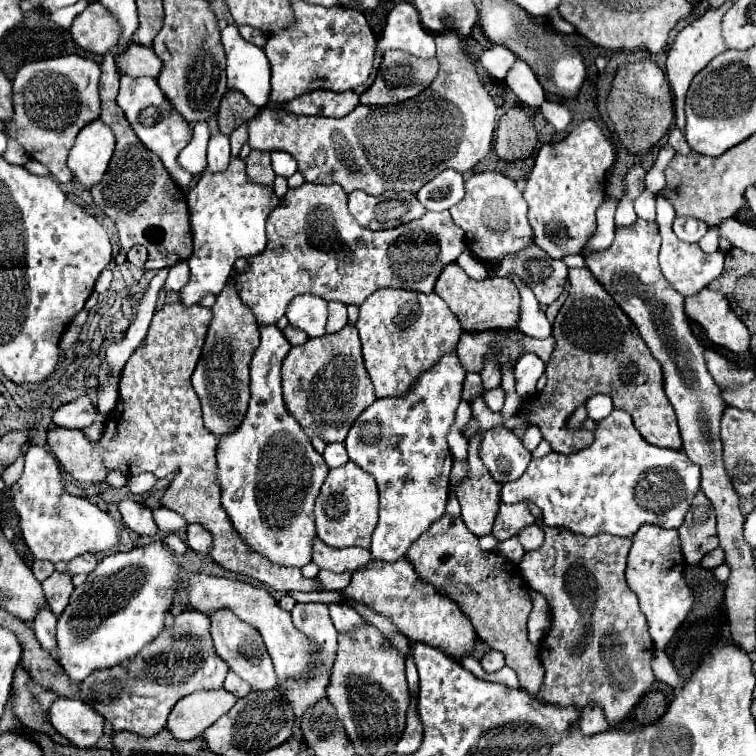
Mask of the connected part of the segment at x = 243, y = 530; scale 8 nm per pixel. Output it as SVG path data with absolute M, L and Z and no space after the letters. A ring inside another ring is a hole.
M277 325L261 327L261 343L251 359L251 401L249 411L235 433L229 433L219 439L217 445L217 463L219 463L219 485L221 485L221 503L233 521L237 533L255 549L265 555L269 561L285 567L303 567L311 561L311 545L315 537L315 517L313 503L319 495L319 489L329 473L323 457L313 449L309 437L303 433L301 425L287 413L281 397L281 363L287 357L291 345L283 337Z

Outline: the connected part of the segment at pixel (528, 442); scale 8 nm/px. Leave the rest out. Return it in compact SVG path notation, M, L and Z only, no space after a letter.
M529 425L527 431L525 431L525 437L523 437L523 445L525 445L529 451L533 451L533 449L541 443L541 439L543 439L543 435L541 435L539 427L537 427L537 425Z

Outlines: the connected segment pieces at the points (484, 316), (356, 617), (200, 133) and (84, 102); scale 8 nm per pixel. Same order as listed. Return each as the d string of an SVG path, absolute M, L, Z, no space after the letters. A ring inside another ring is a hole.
M451 263L437 279L435 293L445 299L453 315L461 321L465 331L487 331L487 329L511 329L519 323L519 291L507 277L487 277L485 281L473 281L465 271Z
M329 603L329 611L331 611L331 619L335 623L335 629L339 633L347 633L363 623L367 623L353 607L349 605L341 605L341 603Z
M205 123L195 125L195 133L191 143L179 153L179 163L193 175L199 175L207 167L207 141L209 141L209 127Z
M63 55L23 65L13 81L15 121L5 125L7 135L15 137L29 157L43 163L59 183L73 179L67 167L67 153L77 133L99 117L99 73L99 65L93 59Z

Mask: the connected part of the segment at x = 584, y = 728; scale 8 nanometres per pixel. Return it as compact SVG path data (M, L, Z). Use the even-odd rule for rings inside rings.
M587 705L581 711L581 717L575 725L581 729L583 735L595 735L595 733L603 733L609 729L607 719L603 715L603 709L599 705Z

